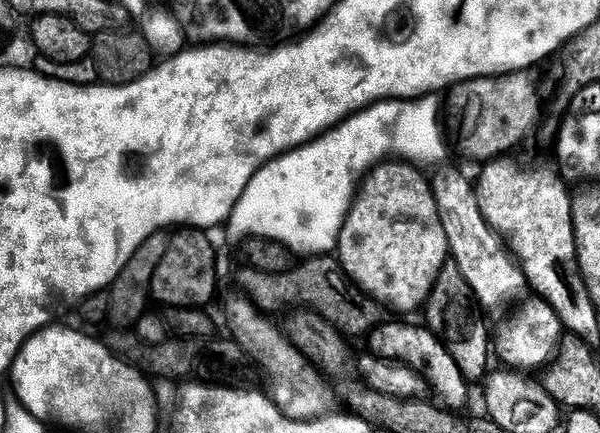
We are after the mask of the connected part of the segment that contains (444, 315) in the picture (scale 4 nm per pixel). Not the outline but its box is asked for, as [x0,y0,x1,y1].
[424,258,491,382]

